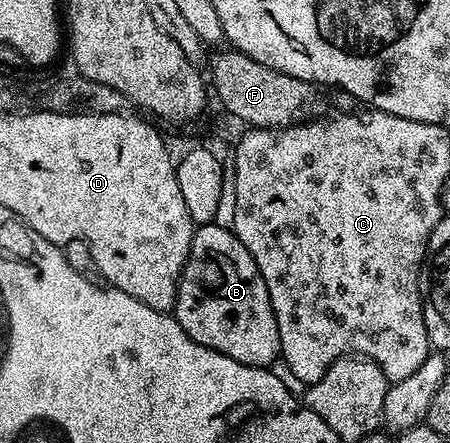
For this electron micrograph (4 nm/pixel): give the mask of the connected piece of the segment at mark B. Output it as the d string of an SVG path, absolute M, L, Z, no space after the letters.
M201 224L193 231L189 258L185 261L185 271L177 283L177 304L175 317L177 322L199 345L211 348L223 356L231 356L231 360L239 360L239 364L263 366L269 368L281 353L279 328L275 320L275 312L271 308L271 300L267 296L267 284L263 284L263 276L247 248L237 239L228 225Z

